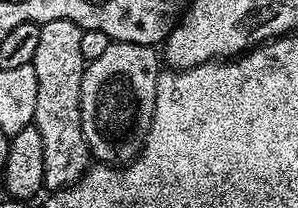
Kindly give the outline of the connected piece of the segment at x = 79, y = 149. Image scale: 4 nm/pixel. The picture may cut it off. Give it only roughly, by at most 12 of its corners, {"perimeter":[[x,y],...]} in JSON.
{"perimeter":[[40,27],[36,114],[47,189],[91,167],[82,133],[84,29]]}

